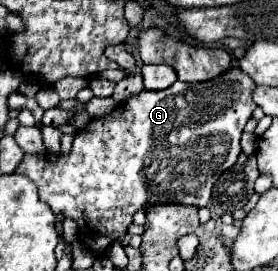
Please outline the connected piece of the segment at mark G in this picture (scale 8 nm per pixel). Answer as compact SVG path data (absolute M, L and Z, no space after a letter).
M234 65L212 81L176 81L164 91L142 91L126 103L120 103L112 113L90 119L90 123L74 137L70 155L24 155L16 173L26 175L38 185L40 199L46 201L54 213L64 213L64 217L74 219L80 231L80 243L84 243L94 255L100 255L112 241L122 239L132 223L132 213L138 209L158 203L208 205L216 179L236 163L242 151L240 135L256 109L252 99L254 87L256 83Z

